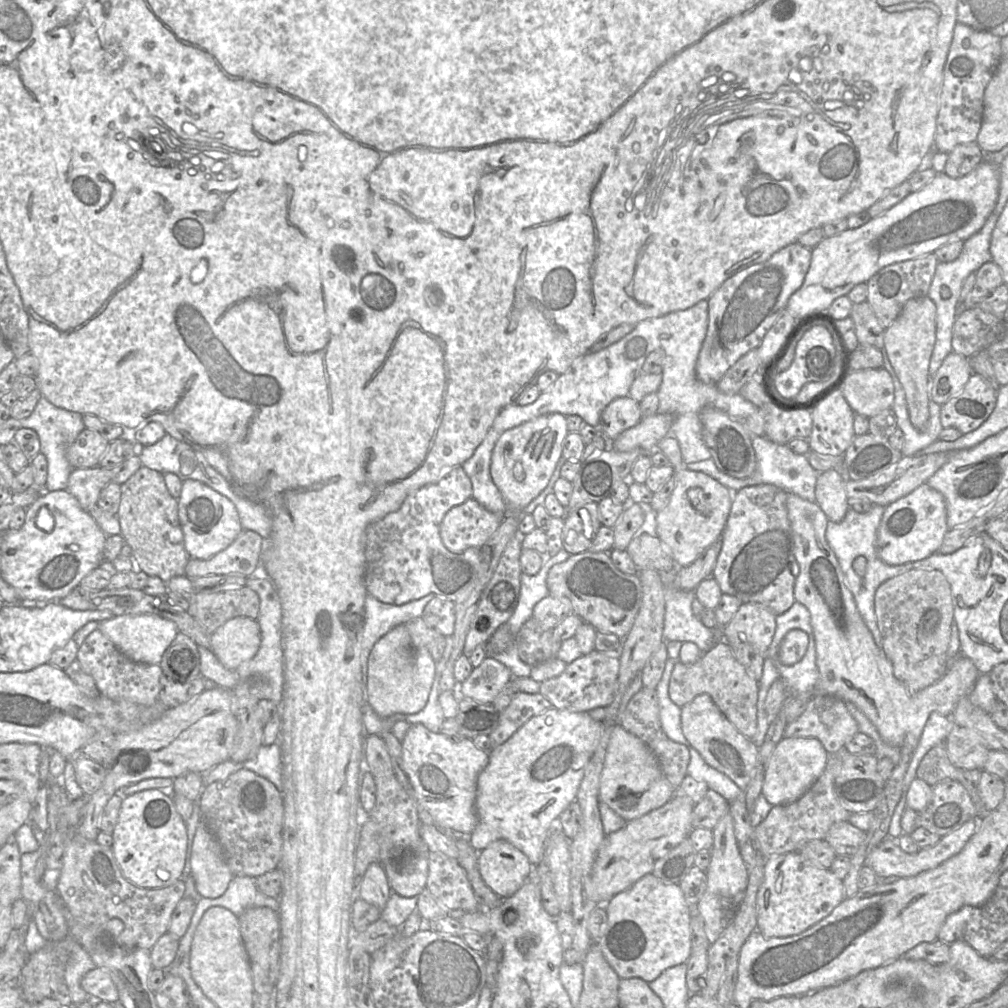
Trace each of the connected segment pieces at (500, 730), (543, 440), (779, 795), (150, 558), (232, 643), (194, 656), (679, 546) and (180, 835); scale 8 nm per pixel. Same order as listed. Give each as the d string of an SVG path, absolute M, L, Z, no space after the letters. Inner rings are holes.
M518 693L500 713L499 724L489 735L492 748L505 743L529 719L551 708L552 704L540 693Z
M561 413L541 415L512 427L498 438L492 451L490 476L504 497L508 514L516 517L548 485L556 468L563 463L563 441L569 430L566 416Z
M784 737L768 759L761 794L773 806L795 802L821 776L826 767L828 755L822 743L815 738Z
M142 466L121 484L121 500L117 519L121 536L131 548L131 559L137 569L164 582L184 575L189 559L178 515L178 499L169 493L162 473Z
M236 617L228 620L210 636L211 649L222 665L228 670L236 671L243 663L252 659L261 644L260 626L256 619Z
M179 631L162 655L159 666L163 674L176 683L187 683L201 677L198 645Z
M669 434L657 444L657 450L667 456L674 468L675 487L667 505L657 511L656 536L678 567L685 567L693 563L714 542L721 538L729 516L733 492L714 478L693 470L687 470L682 459L679 442Z
M149 789L122 798L117 824L111 833L113 855L123 876L146 889L170 886L189 875L188 835L173 798Z

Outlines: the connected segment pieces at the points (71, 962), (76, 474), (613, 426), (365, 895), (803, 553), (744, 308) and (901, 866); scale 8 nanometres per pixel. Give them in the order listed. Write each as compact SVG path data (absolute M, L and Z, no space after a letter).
M72 937L68 943L68 956L65 983L69 990L72 1006L75 1007L90 999L88 993L82 988L81 981L87 972L97 966L89 953Z
M99 466L93 468L73 469L67 485L71 493L85 511L96 507L101 490L111 483L111 470Z
M630 396L611 401L602 411L599 425L608 440L635 426L642 419L639 402Z
M381 863L371 864L358 879L358 897L383 910L392 890L385 869Z
M793 493L787 494L786 506L793 534L795 559L799 565L799 574L794 583L794 597L796 602L806 606L810 613L816 645L816 664L819 671L818 682L810 693L795 696L787 704L784 703L782 712L787 723L792 723L803 713L813 696L831 695L856 704L872 721L888 744L897 748L911 746L915 749L930 714L936 711L937 683L915 694L910 694L904 684L895 677L892 663L877 644L872 632L858 612L854 595L847 587L845 575L834 551L827 542L828 517L817 503L809 502Z
M797 242L791 243L775 252L768 260L737 271L708 298L707 331L695 367L700 381L716 384L739 358L760 346L768 330L784 313L791 295L802 286L811 255L812 249Z
M981 816L975 817L973 820L966 822L961 828L943 836L935 846L921 848L915 854L904 852L899 847L896 840L897 838L887 838L876 848L874 848L873 851L867 856L865 866L869 866L877 874L879 879L888 876L907 878L932 870L942 865L950 858L958 855L976 833L976 831L980 828L982 820L983 818Z

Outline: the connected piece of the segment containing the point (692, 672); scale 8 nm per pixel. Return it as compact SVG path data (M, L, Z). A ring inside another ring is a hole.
M724 640L716 641L714 646L692 665L678 662L673 667L668 689L670 699L680 708L698 695L708 694L723 715L750 740L757 731L758 693L759 682L747 674L743 665L735 658L732 647Z

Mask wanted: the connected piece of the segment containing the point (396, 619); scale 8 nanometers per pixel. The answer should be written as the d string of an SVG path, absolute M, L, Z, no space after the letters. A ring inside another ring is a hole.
M428 594L403 605L392 605L367 595L363 649L368 649L368 660L372 648L381 637L396 626L405 625L411 619L422 617L425 606L433 598L439 597L435 594Z

